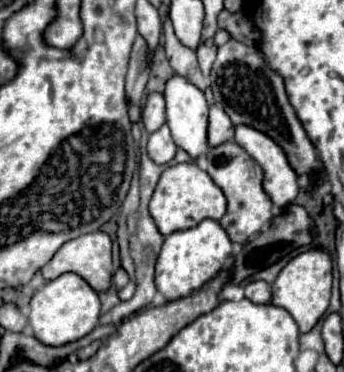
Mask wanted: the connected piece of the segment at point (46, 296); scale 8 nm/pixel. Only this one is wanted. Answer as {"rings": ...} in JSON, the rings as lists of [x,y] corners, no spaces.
{"rings":[[[66,272],[56,280],[46,282],[30,300],[30,326],[34,336],[48,346],[62,346],[74,340],[80,340],[98,326],[100,316],[100,298],[98,292],[78,274]]]}

